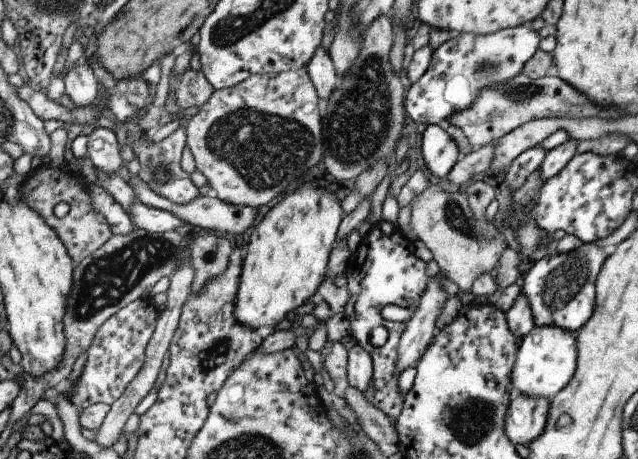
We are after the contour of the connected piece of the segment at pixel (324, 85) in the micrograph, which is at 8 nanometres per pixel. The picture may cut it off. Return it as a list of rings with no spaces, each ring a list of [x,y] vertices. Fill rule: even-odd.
[[[322,47],[316,49],[312,59],[306,65],[308,77],[321,101],[330,95],[335,88],[337,78],[335,67],[331,62],[329,52]]]

